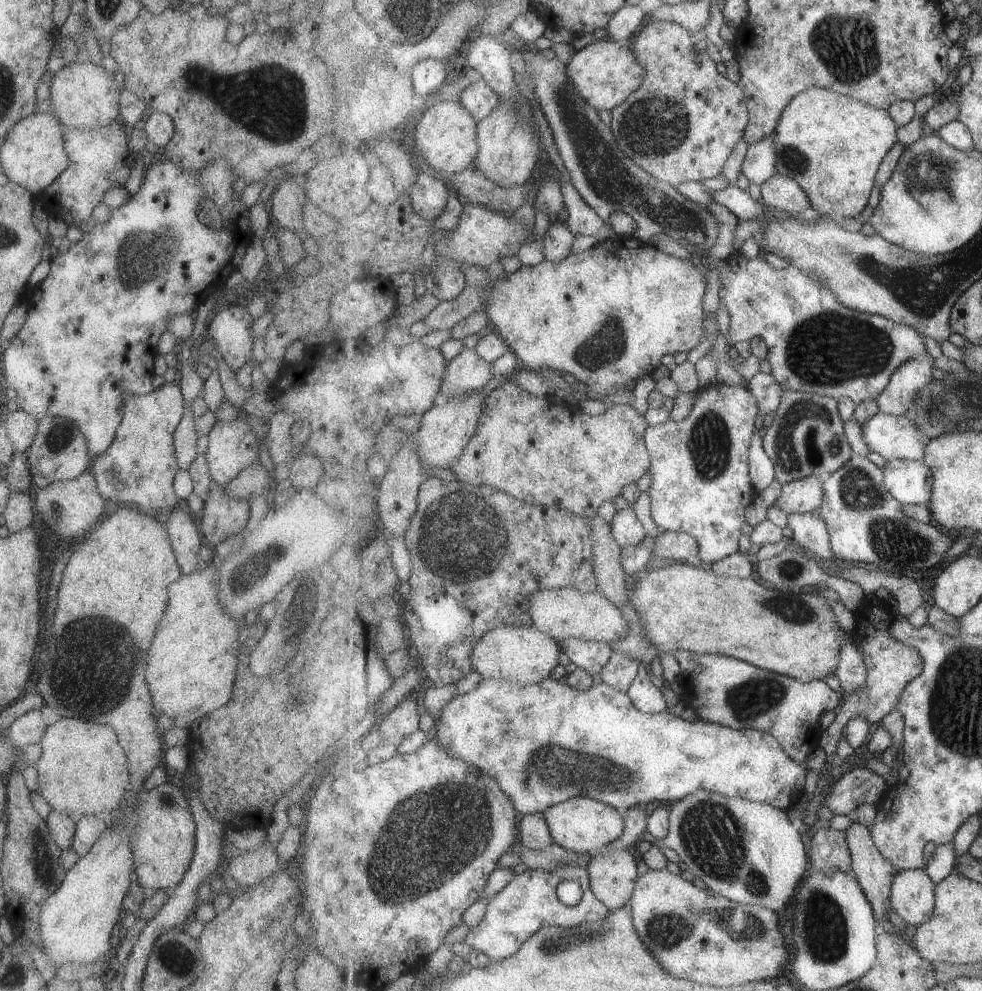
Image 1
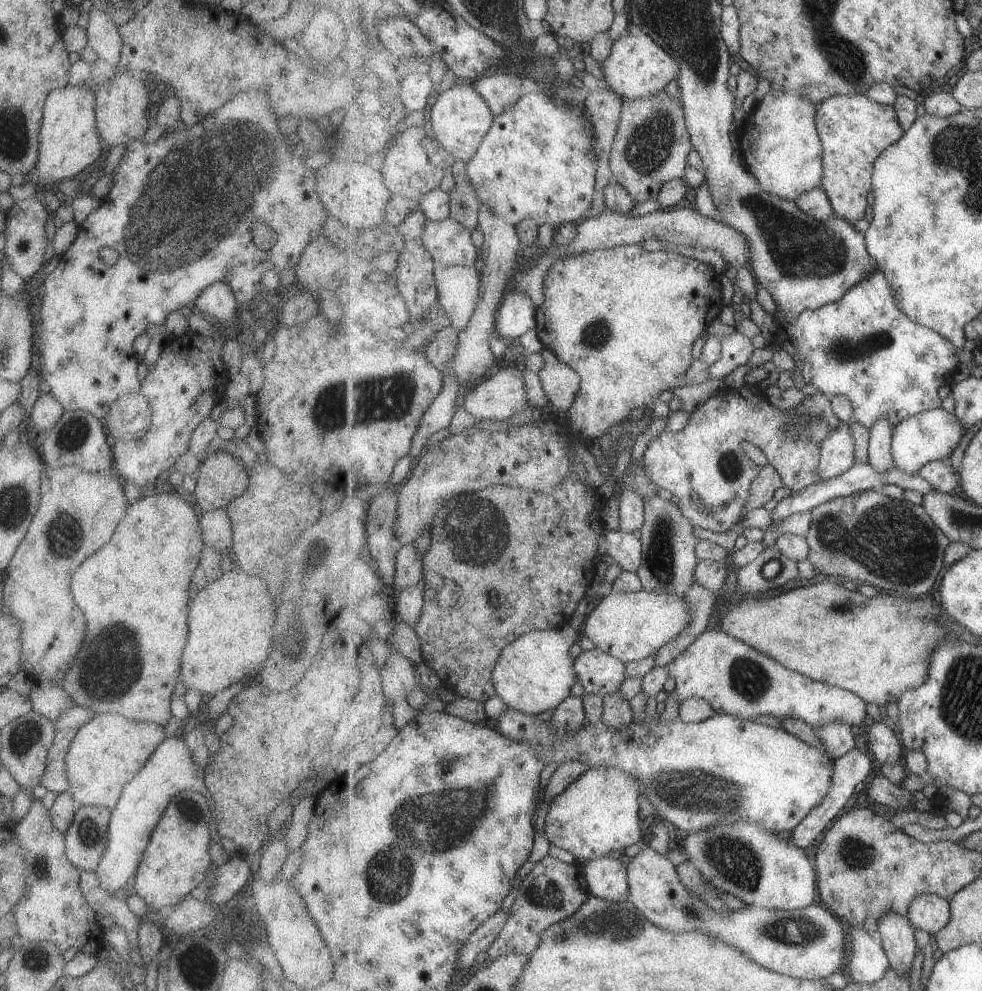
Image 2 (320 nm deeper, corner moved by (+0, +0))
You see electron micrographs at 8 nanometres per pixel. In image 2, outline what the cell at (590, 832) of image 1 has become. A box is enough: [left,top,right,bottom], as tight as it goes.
[546,766,643,862]

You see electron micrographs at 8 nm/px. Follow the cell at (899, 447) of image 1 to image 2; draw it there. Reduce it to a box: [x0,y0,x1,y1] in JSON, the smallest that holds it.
[891,407,965,476]

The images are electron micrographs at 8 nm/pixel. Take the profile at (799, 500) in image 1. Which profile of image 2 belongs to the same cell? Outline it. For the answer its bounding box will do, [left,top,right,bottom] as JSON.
[817,423,856,480]

